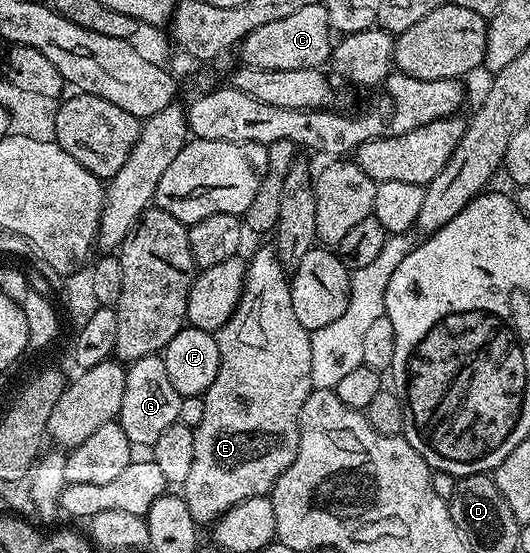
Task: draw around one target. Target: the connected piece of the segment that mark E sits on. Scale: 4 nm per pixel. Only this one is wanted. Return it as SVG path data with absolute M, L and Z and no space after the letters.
M268 246L268 248L261 249L252 260L249 260L247 279L243 282L243 299L235 308L235 313L219 329L217 339L219 341L217 378L213 378L213 386L209 386L209 390L202 395L205 414L201 414L201 422L193 434L193 467L189 469L189 478L185 478L185 482L181 485L181 495L183 501L189 506L189 514L193 514L196 524L200 526L210 525L233 506L237 506L249 498L267 496L271 487L277 482L277 478L281 478L281 474L285 474L285 470L289 470L289 466L293 466L293 458L297 458L297 446L301 438L301 430L299 429L301 406L305 406L305 402L313 390L311 387L313 350L311 349L311 333L305 330L305 326L301 326L301 322L297 322L297 314L293 314L289 276L276 256L274 247Z

